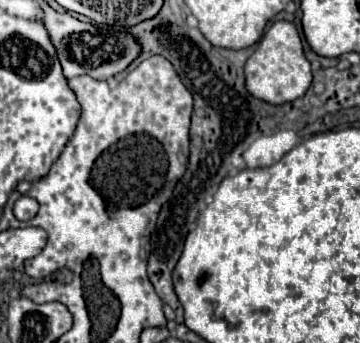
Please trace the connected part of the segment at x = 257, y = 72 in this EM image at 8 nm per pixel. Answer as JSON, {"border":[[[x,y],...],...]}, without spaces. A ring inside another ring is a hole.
{"border":[[[278,20],[266,30],[254,54],[246,60],[244,76],[246,76],[246,90],[254,98],[264,100],[268,104],[284,104],[302,98],[306,94],[312,82],[312,72],[310,72],[310,62],[304,58],[298,30],[292,22]]]}

